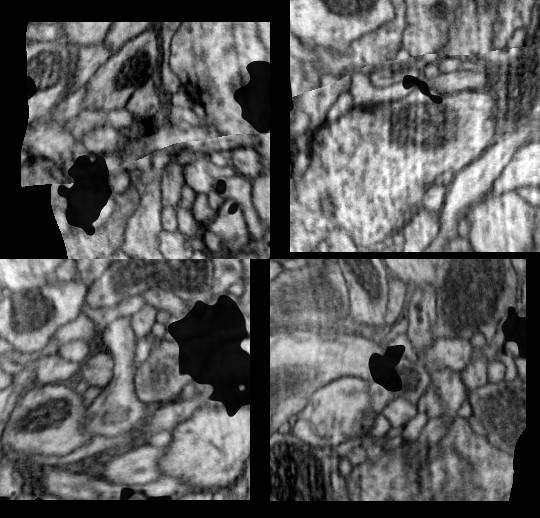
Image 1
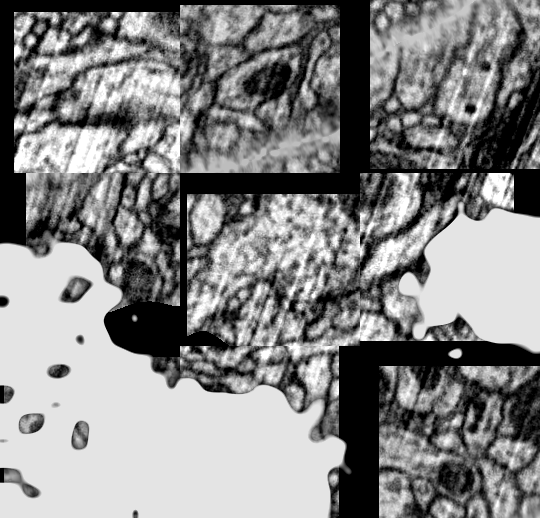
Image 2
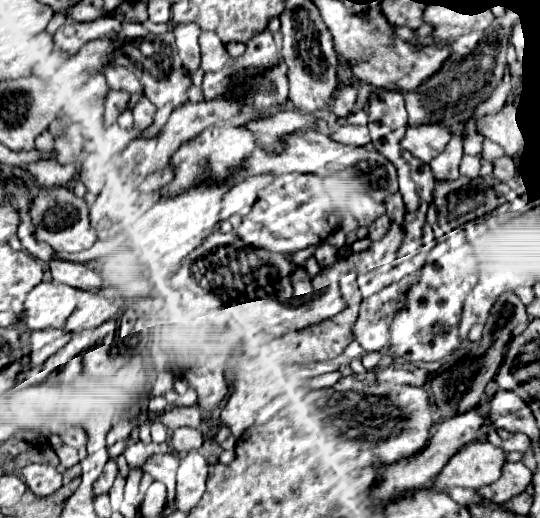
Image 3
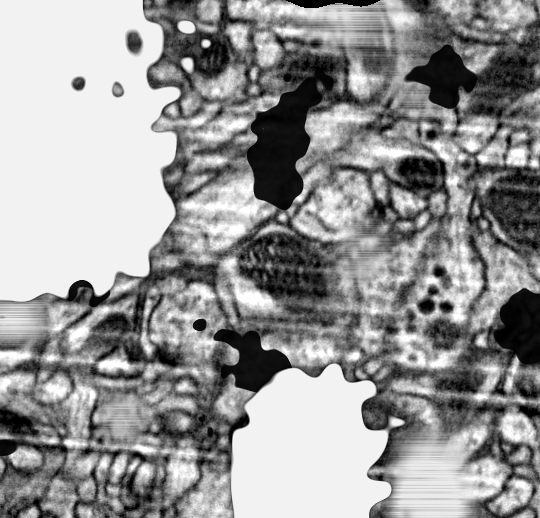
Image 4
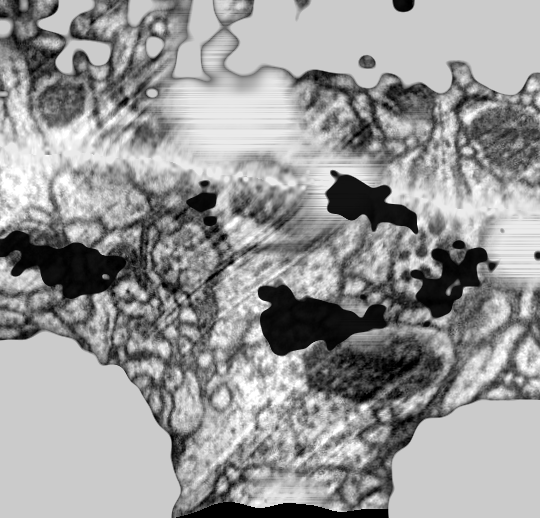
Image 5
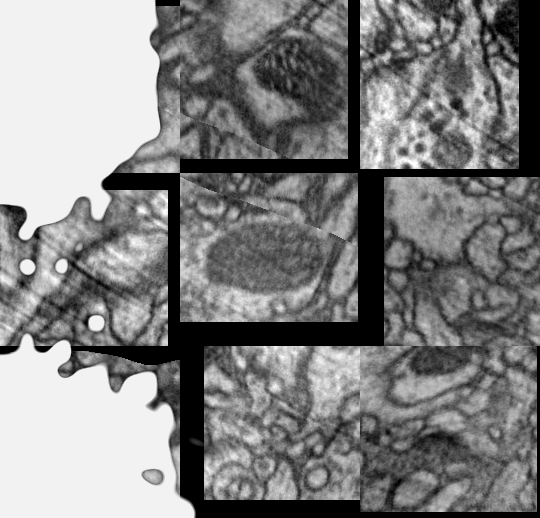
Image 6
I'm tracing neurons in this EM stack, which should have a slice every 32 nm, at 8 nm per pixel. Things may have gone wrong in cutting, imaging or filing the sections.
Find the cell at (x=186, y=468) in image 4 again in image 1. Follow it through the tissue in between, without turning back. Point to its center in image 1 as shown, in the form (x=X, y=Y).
(x=217, y=62)

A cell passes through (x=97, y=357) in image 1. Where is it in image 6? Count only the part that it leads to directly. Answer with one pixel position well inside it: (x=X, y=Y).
(x=539, y=333)

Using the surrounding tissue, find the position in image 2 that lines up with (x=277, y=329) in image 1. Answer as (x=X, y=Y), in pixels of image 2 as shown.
(x=135, y=57)

